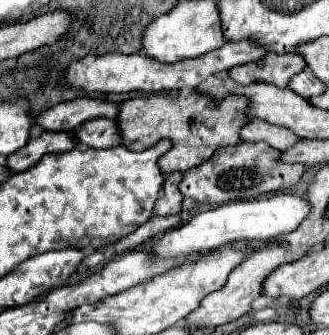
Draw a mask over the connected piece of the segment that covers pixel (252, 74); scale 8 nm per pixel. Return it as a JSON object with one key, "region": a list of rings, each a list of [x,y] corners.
{"region":[[[270,53],[266,59],[232,67],[230,77],[240,85],[272,83],[276,87],[286,87],[292,75],[298,75],[304,69],[306,69],[304,57],[296,53],[284,53],[284,55]]]}

